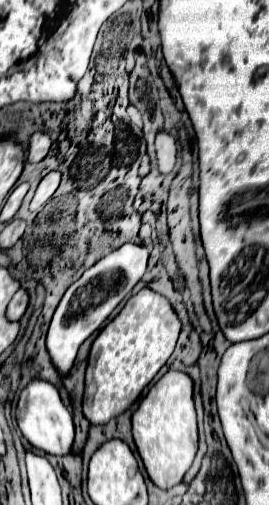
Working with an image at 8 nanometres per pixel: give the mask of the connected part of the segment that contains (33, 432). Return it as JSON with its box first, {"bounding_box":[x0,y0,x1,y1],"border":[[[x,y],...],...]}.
{"bounding_box":[16,378,74,456],"border":[[[40,378],[30,380],[20,394],[16,416],[18,416],[18,426],[32,448],[44,450],[46,454],[54,454],[54,456],[70,454],[72,442],[74,442],[74,420],[68,408],[64,406],[60,392],[54,384]]]}

